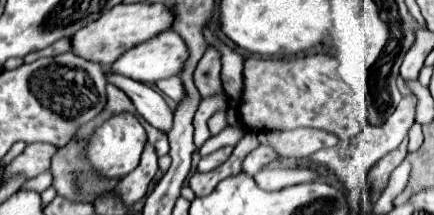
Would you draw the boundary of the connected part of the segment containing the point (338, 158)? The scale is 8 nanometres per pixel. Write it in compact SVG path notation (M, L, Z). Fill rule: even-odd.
M404 98L394 114L380 126L366 126L354 140L348 140L348 142L338 142L336 146L332 148L324 148L320 152L316 152L312 156L314 162L326 166L328 170L332 170L336 174L336 178L350 190L350 188L356 188L356 186L362 186L368 178L368 172L370 168L374 166L376 160L380 160L384 154L388 154L390 150L394 150L402 138L408 134L410 126L414 124L414 106L416 106L416 98Z

